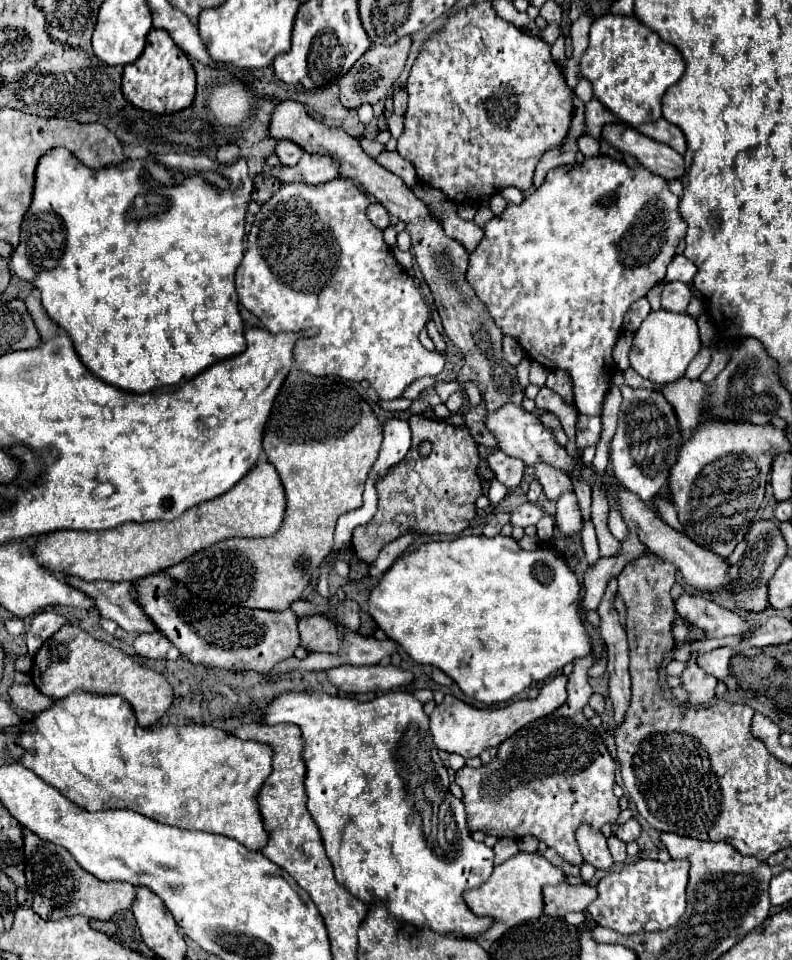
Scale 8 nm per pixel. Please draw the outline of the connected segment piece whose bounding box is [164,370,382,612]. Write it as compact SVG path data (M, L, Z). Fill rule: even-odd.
M292 370L276 396L268 428L264 430L262 448L270 464L278 470L280 482L286 492L286 516L280 530L268 538L228 538L216 546L202 550L168 570L164 574L180 586L188 586L192 594L210 602L230 602L244 608L262 610L286 610L298 600L304 588L310 584L312 574L332 550L332 534L340 514L362 506L364 482L372 464L378 458L382 444L382 424L360 396L360 384L348 382L338 376L312 376L300 370Z

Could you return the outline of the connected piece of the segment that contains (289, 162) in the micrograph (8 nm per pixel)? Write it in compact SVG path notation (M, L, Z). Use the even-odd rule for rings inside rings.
M280 140L280 142L276 144L276 154L280 156L282 166L294 166L294 164L298 164L298 160L302 158L304 150L300 150L300 146L296 146L296 142Z

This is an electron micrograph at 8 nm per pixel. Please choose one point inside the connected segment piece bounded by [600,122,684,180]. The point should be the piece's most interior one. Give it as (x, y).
(662, 160)

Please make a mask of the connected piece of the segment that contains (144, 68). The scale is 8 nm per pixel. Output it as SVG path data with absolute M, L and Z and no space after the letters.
M152 28L148 34L148 42L140 58L122 72L122 94L132 102L132 106L140 110L148 110L152 114L172 114L184 110L192 104L196 92L196 74L188 60L188 56L174 46L172 38L164 30Z

